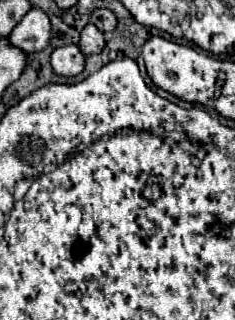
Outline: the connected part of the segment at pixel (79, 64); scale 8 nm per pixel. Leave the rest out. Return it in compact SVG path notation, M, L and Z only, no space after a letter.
M61 46L55 48L51 54L51 66L61 76L77 76L85 68L85 56L81 54L79 46Z

